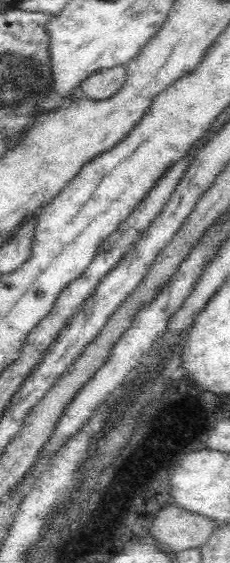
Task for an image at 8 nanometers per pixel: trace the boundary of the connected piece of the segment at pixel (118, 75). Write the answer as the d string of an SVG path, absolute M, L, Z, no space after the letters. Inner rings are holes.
M117 65L108 69L96 70L81 84L83 97L90 100L105 100L111 98L121 90L125 84L125 65Z

